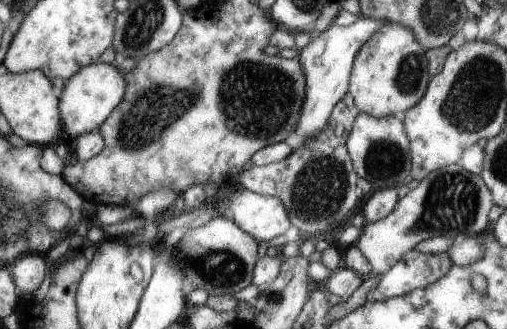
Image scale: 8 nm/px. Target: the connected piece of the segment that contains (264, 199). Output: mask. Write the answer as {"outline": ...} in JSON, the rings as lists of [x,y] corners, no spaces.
{"outline":[[[248,189],[230,190],[232,222],[253,236],[258,243],[284,234],[291,226],[286,207],[279,198]]]}

